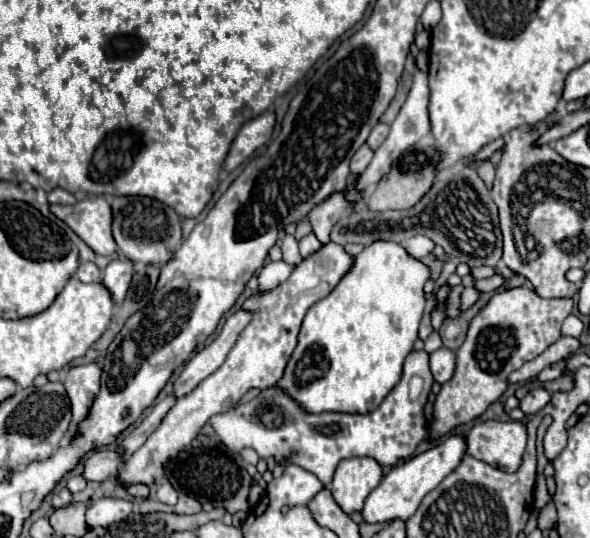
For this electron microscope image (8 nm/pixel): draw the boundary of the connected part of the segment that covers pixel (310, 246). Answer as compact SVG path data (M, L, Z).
M309 234L309 236L305 236L305 238L299 242L299 250L301 250L301 256L303 256L303 258L311 256L311 254L317 252L319 248L321 248L321 244L319 244L319 240L315 238L315 234Z

